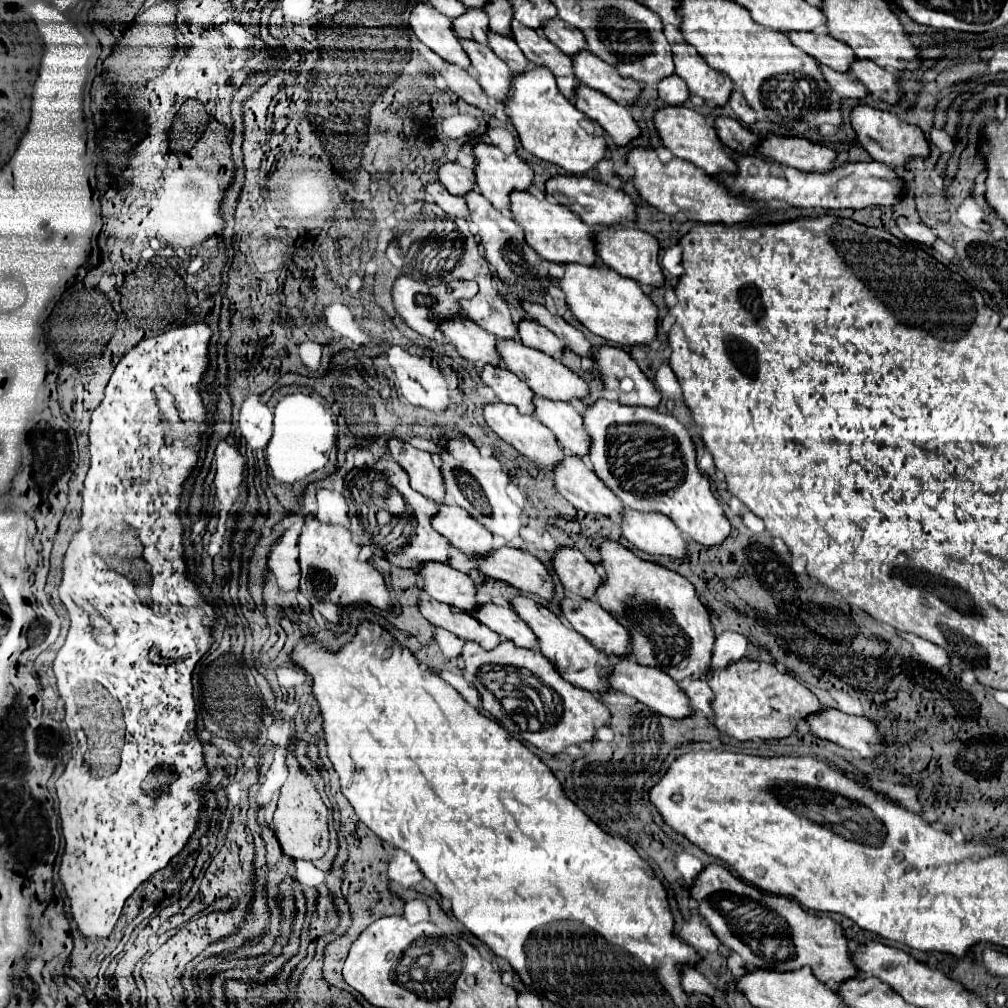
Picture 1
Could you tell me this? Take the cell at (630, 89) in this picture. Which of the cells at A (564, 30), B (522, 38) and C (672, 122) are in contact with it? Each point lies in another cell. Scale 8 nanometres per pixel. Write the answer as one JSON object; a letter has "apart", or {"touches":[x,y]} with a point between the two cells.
{"A":{"touches":[579,53]},"B":{"touches":[574,71]},"C":"apart"}

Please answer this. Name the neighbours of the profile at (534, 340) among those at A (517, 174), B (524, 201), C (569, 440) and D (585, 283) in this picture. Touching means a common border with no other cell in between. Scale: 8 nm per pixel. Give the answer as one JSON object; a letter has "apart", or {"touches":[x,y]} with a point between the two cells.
{"A":"apart","B":"apart","C":"apart","D":"apart"}

